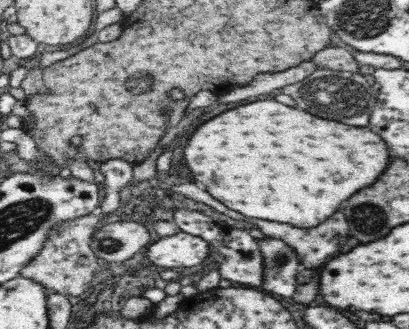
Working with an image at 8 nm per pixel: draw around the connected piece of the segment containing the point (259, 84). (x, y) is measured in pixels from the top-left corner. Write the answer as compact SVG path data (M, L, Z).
M311 60L302 62L300 66L294 68L288 68L282 72L263 72L256 74L254 80L246 86L246 88L236 88L232 90L230 94L224 94L220 98L222 104L228 104L228 102L238 102L238 100L244 100L248 96L258 96L258 94L268 94L272 90L278 90L284 88L290 84L296 84L302 82L304 78L308 78L316 70L314 63Z

